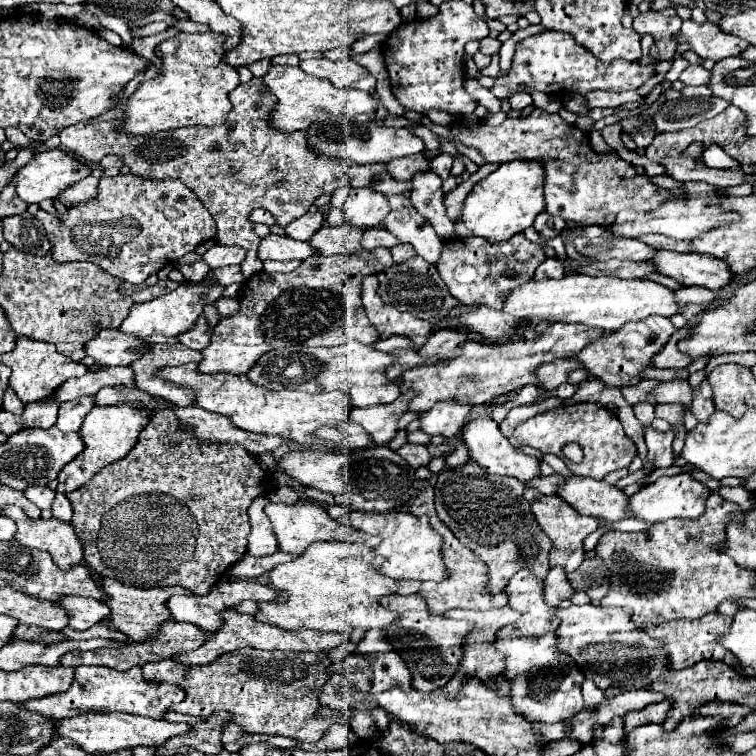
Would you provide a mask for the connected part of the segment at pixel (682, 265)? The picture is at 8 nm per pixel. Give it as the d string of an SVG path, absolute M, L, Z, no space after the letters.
M657 250L655 256L647 262L655 268L655 272L677 280L681 286L705 286L709 290L717 290L725 286L733 276L723 262L717 262L713 256L705 256L705 254L679 254L671 250Z

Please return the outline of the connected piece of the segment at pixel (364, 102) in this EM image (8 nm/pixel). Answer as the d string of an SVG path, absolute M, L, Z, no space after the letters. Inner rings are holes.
M271 66L269 72L263 76L263 86L269 94L277 98L277 104L273 106L269 114L269 126L281 132L293 132L293 130L305 130L311 122L317 120L317 110L325 108L331 110L331 114L341 118L353 118L357 114L373 114L377 102L373 96L361 90L353 88L337 88L329 80L319 80L315 76L303 74L299 66Z

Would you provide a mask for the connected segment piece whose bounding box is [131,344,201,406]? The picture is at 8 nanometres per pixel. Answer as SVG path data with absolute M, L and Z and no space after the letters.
M151 344L141 350L143 356L131 364L131 370L135 374L135 384L139 390L161 396L177 406L191 406L193 392L181 390L179 386L169 386L167 382L161 382L155 372L163 366L177 366L187 362L199 362L201 352L191 350L183 344Z

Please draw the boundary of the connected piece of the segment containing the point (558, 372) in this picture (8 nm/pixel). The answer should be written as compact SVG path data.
M553 360L553 362L547 362L547 364L541 364L533 370L535 378L539 380L539 388L545 388L545 390L555 390L557 386L569 382L569 384L579 384L587 378L587 372L585 368L575 362L575 360Z

